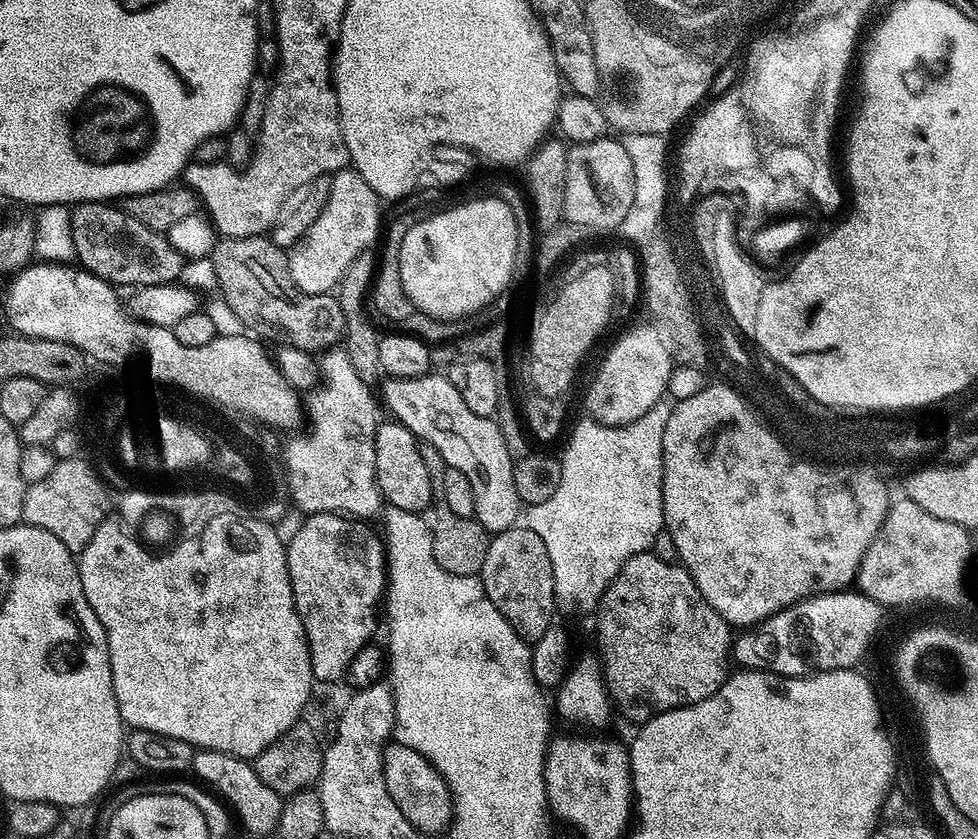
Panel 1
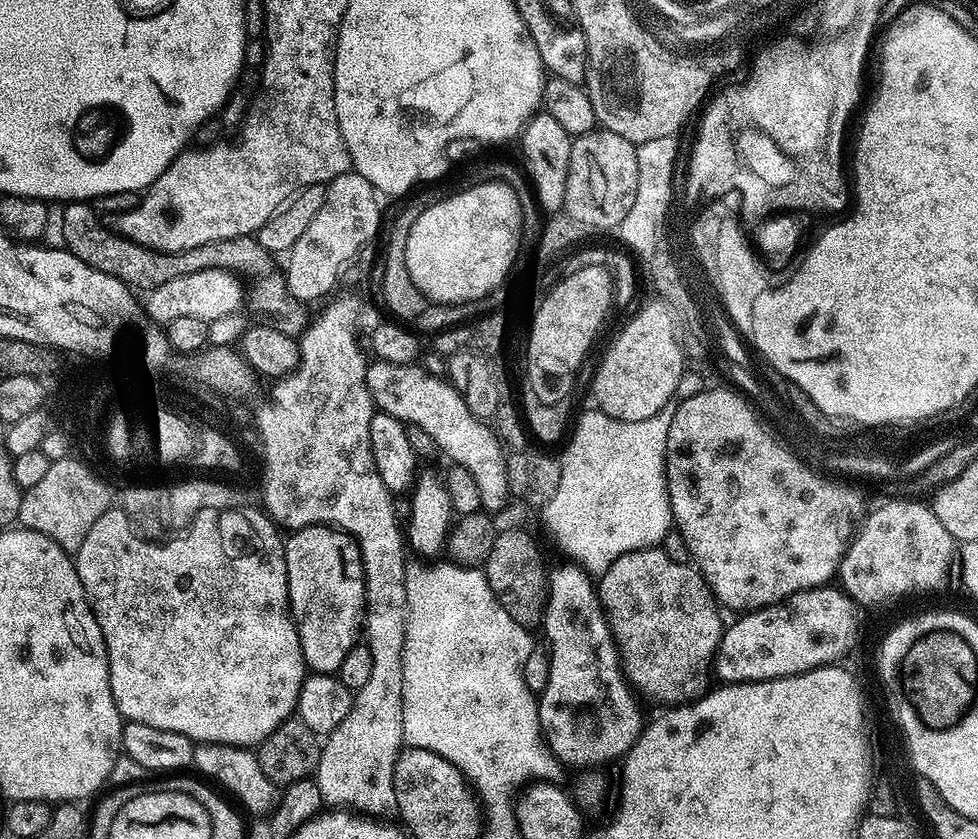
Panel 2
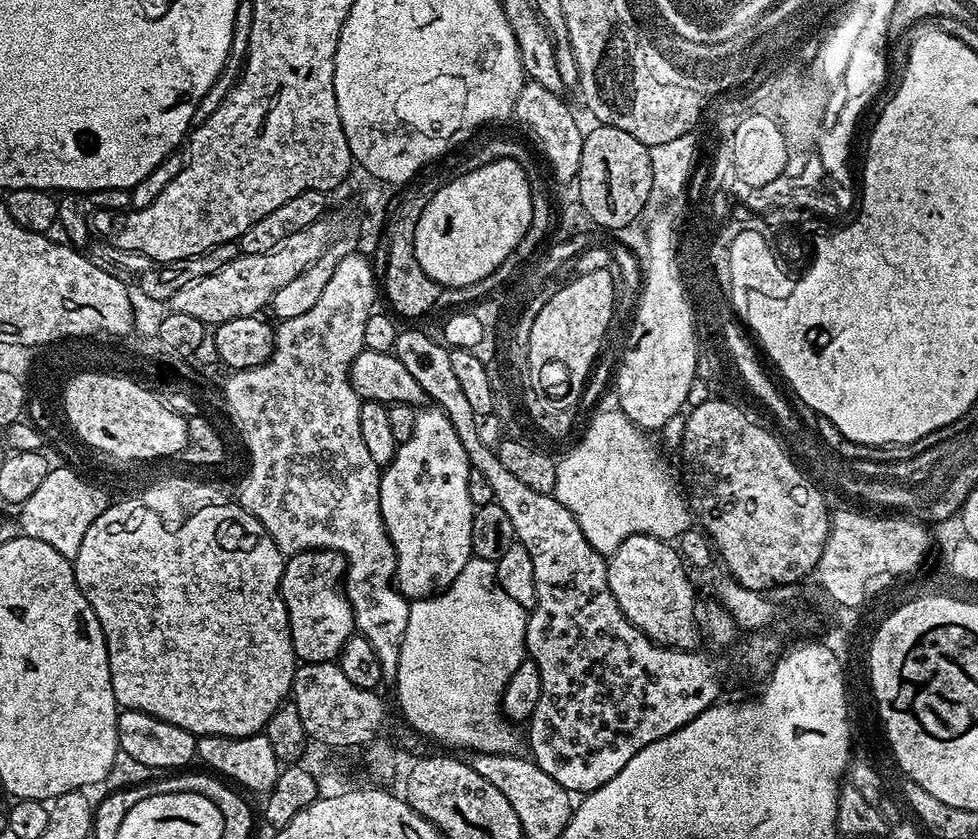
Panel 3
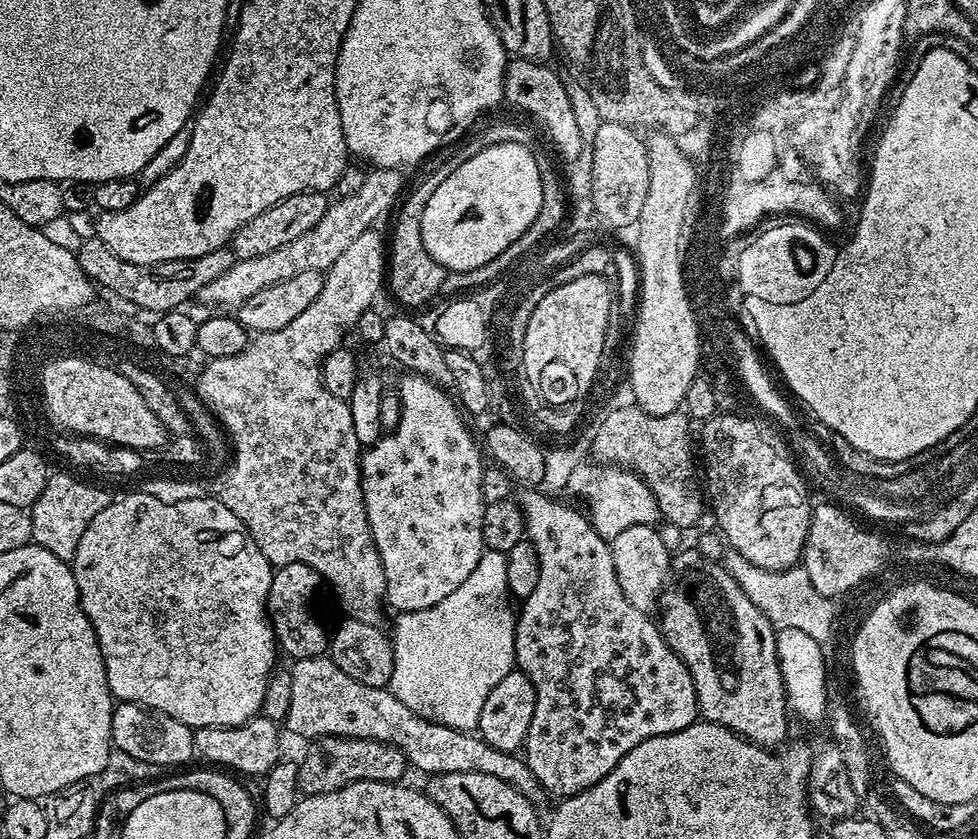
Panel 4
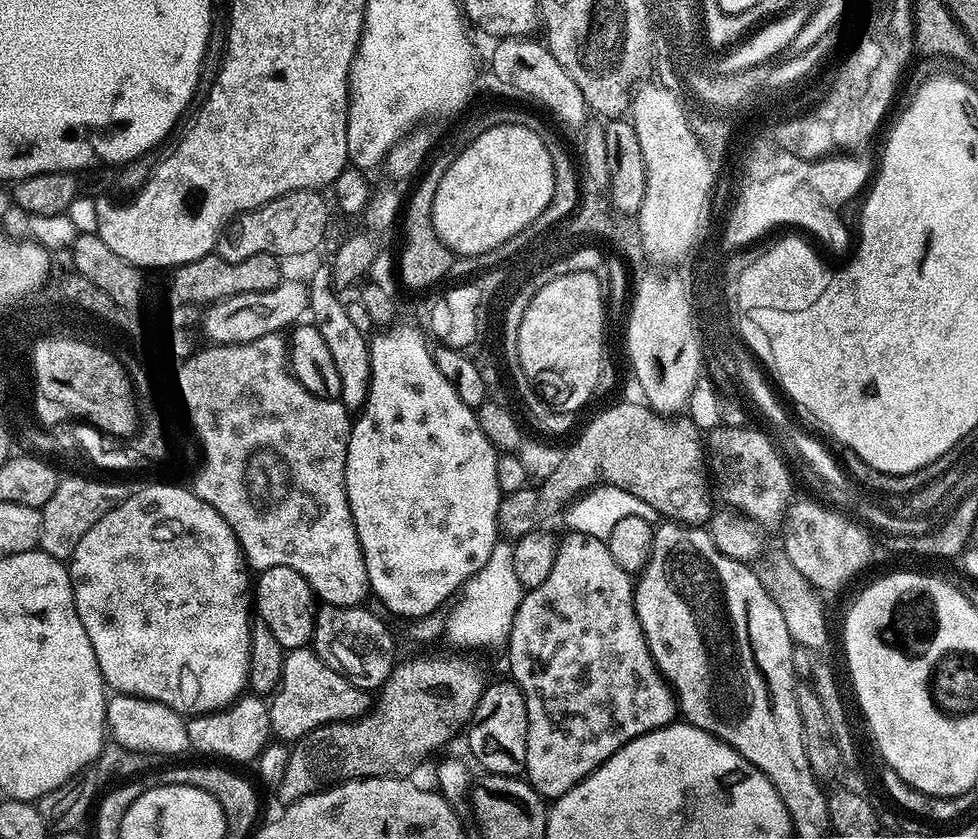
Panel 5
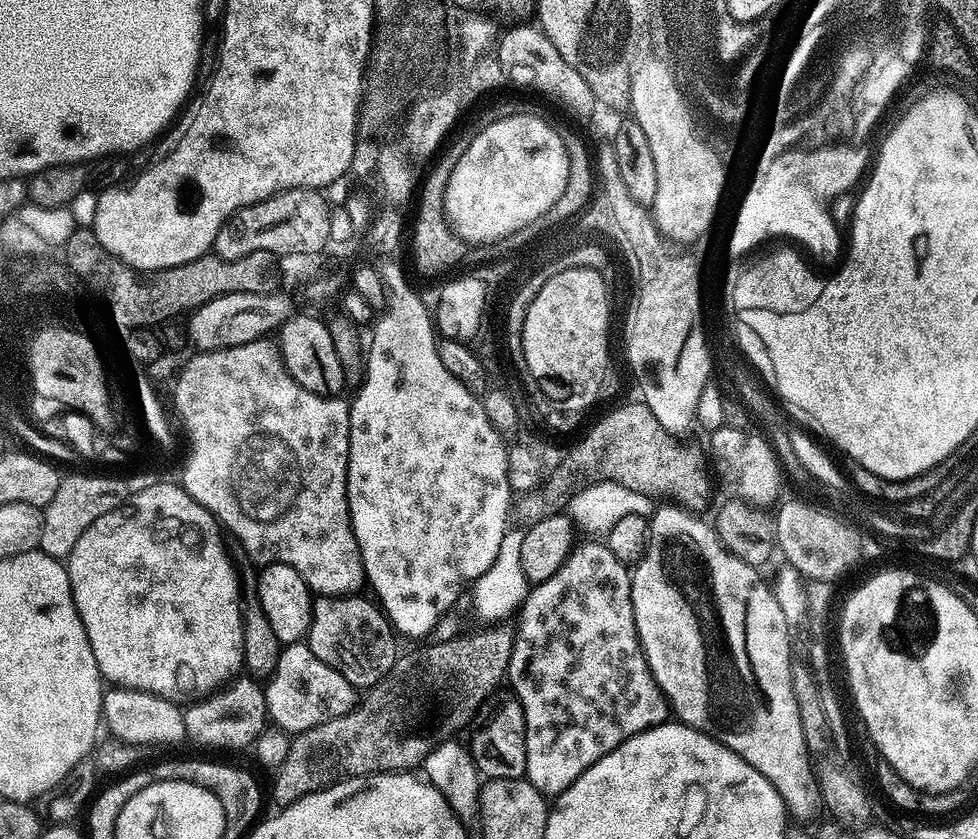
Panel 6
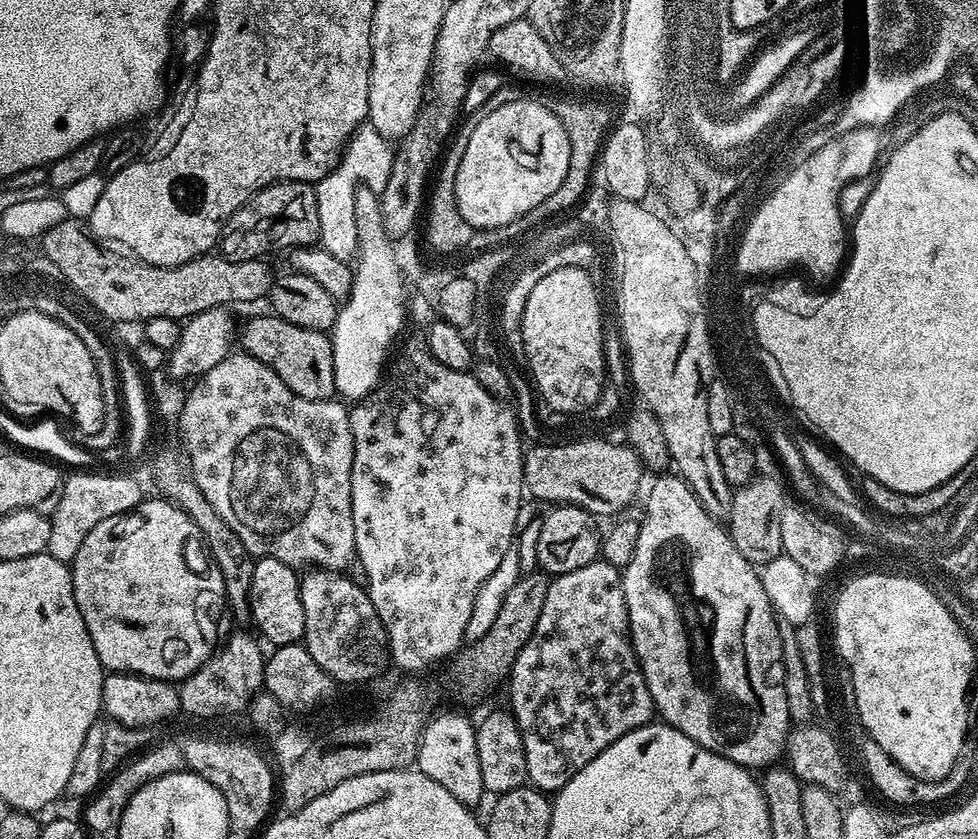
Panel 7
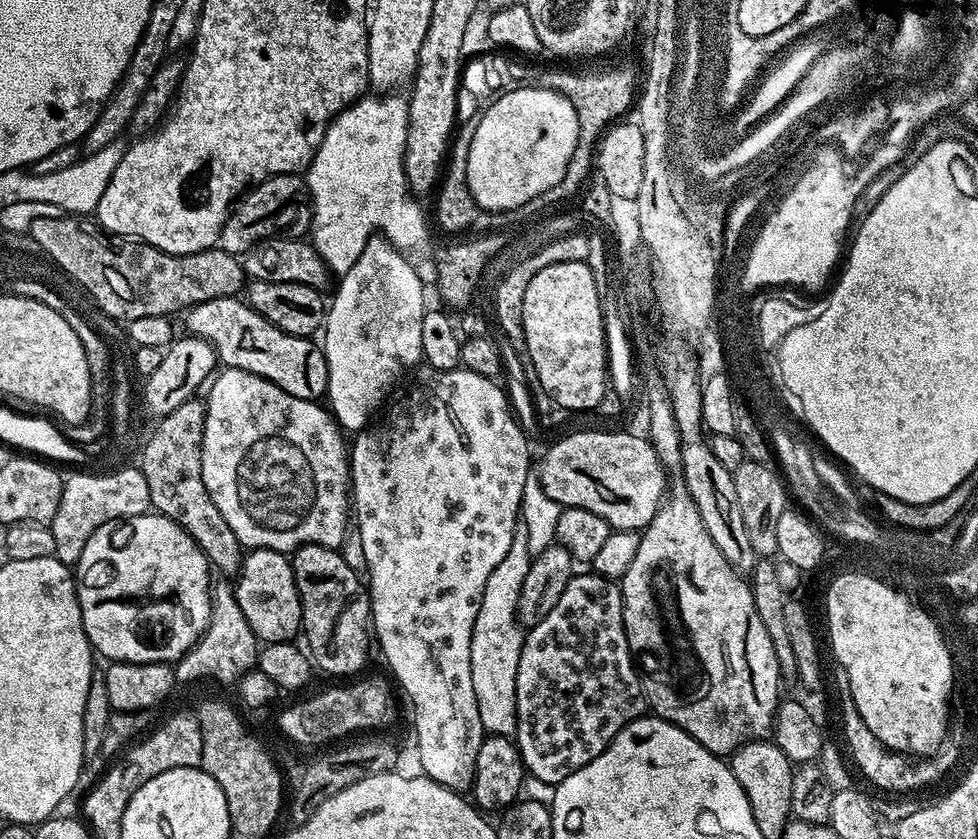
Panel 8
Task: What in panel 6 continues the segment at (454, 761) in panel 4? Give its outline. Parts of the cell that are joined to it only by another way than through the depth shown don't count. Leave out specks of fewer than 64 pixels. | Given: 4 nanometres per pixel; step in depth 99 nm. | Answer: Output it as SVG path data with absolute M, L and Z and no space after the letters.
M304 642L283 645L278 666L264 689L269 719L276 726L293 734L310 731L314 726L330 722L334 718L342 718L342 714L350 714L350 710L358 703L352 684L346 682L346 678L342 678L338 670L326 666L326 662L322 662L322 658L318 658L314 650L310 650Z

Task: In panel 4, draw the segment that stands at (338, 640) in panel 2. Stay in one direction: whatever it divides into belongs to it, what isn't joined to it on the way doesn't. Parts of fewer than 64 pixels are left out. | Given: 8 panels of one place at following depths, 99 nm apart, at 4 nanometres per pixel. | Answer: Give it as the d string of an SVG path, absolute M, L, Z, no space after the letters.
M290 562L272 573L272 585L268 595L268 610L276 642L281 653L292 656L293 661L323 656L328 650L329 633L316 617L316 595L322 589L322 577L302 562Z

